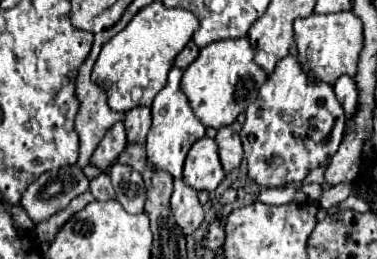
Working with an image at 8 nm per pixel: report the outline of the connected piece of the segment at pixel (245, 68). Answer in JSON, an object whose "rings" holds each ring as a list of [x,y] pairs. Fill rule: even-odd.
{"rings":[[[247,36],[237,40],[219,40],[201,48],[197,60],[185,70],[181,90],[185,92],[195,116],[203,126],[231,126],[235,118],[257,98],[259,88],[267,80],[267,72],[255,64],[255,52]]]}

